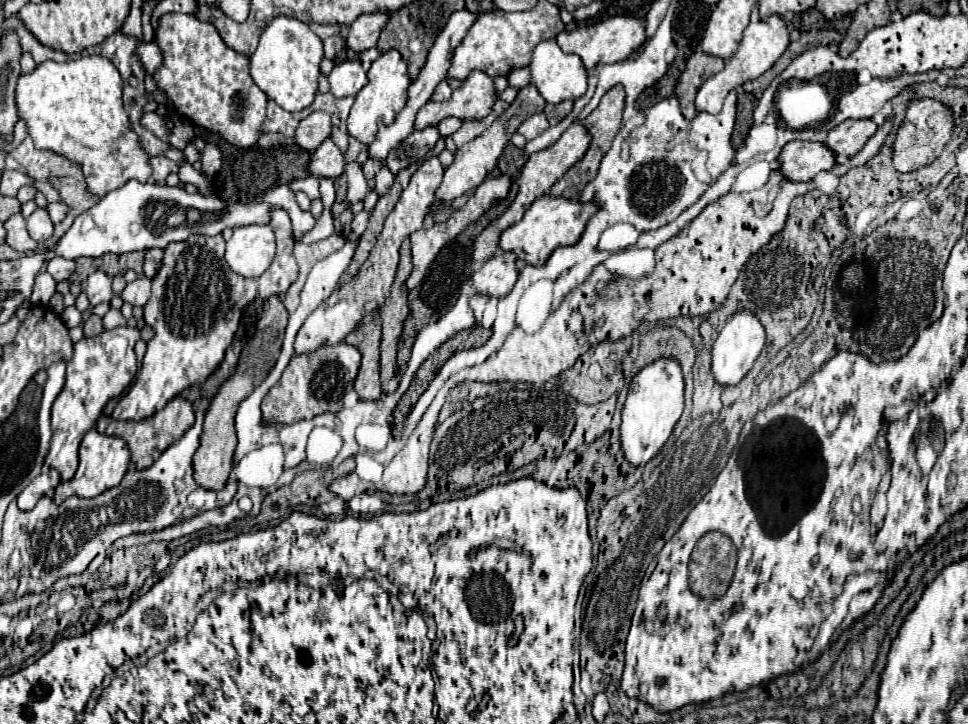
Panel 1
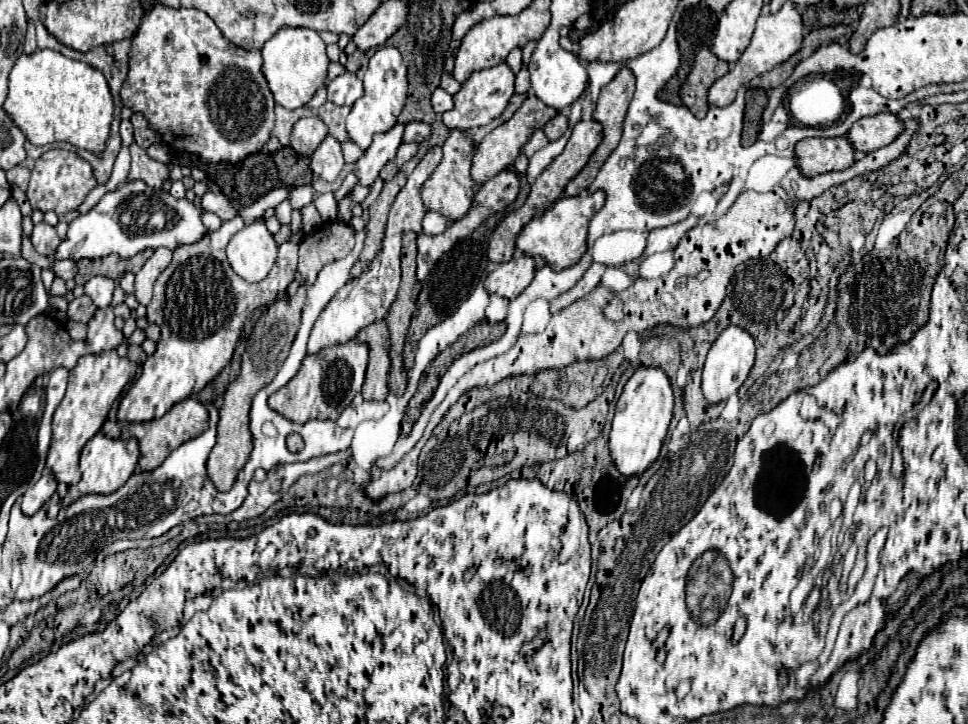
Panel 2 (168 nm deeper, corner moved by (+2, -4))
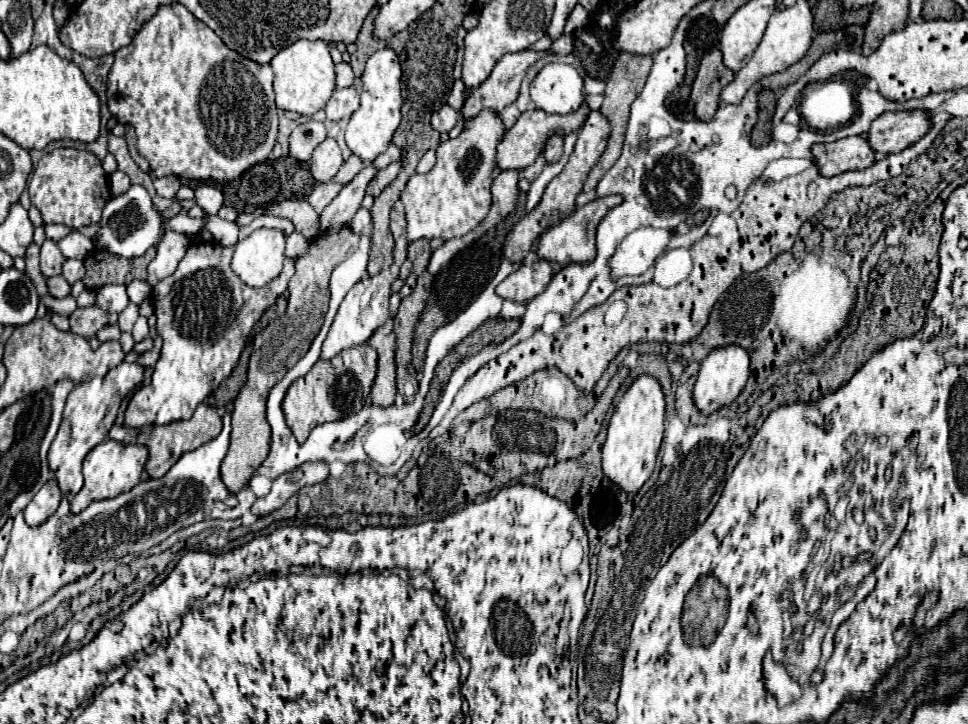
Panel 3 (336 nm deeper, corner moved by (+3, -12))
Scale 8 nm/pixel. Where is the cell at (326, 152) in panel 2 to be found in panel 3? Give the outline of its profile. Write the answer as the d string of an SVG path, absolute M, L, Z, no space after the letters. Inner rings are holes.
M326 139L312 153L310 173L318 183L330 183L342 165L342 153L334 139Z

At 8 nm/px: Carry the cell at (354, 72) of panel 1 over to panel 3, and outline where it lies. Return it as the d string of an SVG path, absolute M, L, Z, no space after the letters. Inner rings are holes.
M346 87L346 89L336 89L326 105L326 115L332 121L340 121L340 119L348 119L360 105L360 95L354 87Z

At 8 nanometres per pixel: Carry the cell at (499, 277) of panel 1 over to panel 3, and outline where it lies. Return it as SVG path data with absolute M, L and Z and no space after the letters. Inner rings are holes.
M544 259L534 261L530 265L522 263L514 273L510 273L496 287L496 293L504 299L510 299L516 303L526 303L528 299L532 299L544 291L544 287L548 285L552 275L554 275L554 271L552 271L550 263Z

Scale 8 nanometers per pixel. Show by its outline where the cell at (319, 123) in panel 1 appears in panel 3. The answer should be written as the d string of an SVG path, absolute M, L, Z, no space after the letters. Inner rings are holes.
M306 121L298 125L290 135L290 155L302 163L308 163L312 151L326 139L326 127L318 121Z

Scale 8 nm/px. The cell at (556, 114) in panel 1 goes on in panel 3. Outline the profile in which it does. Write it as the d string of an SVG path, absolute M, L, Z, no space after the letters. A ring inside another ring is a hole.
M552 135L546 143L546 149L544 149L544 157L548 163L552 161L558 161L562 155L562 137L560 135Z

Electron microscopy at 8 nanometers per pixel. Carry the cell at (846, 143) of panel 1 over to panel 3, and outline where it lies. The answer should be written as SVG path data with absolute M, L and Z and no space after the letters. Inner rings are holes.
M892 111L882 113L872 121L868 131L868 145L874 153L900 153L914 145L930 129L924 111Z

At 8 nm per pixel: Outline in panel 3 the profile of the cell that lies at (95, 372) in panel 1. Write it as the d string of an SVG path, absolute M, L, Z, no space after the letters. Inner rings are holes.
M124 361L118 367L110 369L104 377L94 377L92 381L74 385L74 389L66 401L66 409L64 409L64 417L62 417L58 435L52 441L50 451L48 451L48 465L54 471L62 493L76 495L82 489L84 478L80 469L82 469L82 461L84 461L86 453L106 439L110 427L114 425L116 411L118 411L122 399L132 389L136 389L142 383L142 379L144 379L144 367Z

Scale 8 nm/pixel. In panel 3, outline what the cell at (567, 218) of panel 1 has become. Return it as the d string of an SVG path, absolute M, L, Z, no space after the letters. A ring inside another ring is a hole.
M598 197L592 203L586 203L582 207L576 207L574 213L566 219L562 219L558 225L546 229L540 237L538 237L538 247L536 253L540 259L546 259L550 263L556 263L560 267L566 267L568 263L582 263L586 265L588 261L594 259L596 255L596 247L594 247L594 235L596 235L596 227L600 223L600 219L610 211L608 205L608 197Z

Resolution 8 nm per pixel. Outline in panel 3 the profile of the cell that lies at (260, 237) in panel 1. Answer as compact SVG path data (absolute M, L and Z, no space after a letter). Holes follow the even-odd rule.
M258 229L244 241L238 241L232 271L248 287L264 287L280 275L284 263L284 233L276 229Z

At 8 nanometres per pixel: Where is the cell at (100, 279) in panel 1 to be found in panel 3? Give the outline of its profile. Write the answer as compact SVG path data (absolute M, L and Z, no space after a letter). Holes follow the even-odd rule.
M104 285L96 291L96 305L104 311L120 313L128 303L126 285Z

